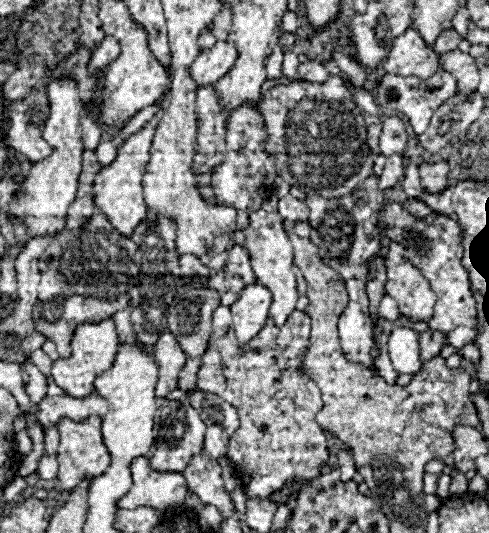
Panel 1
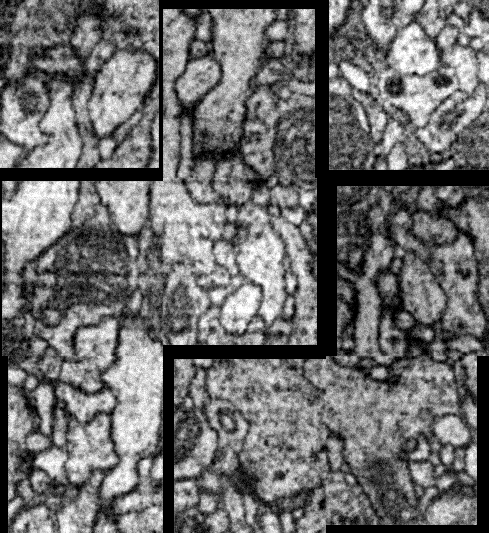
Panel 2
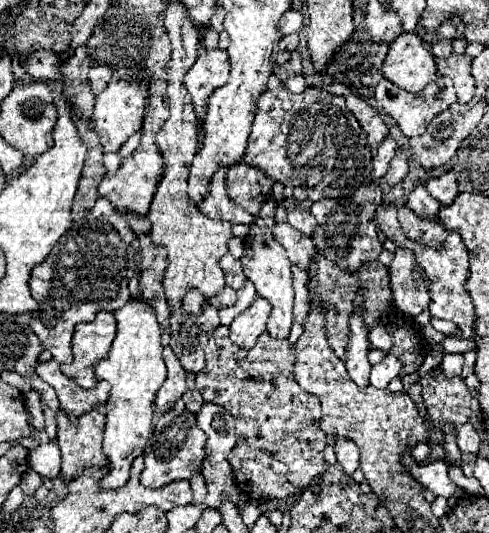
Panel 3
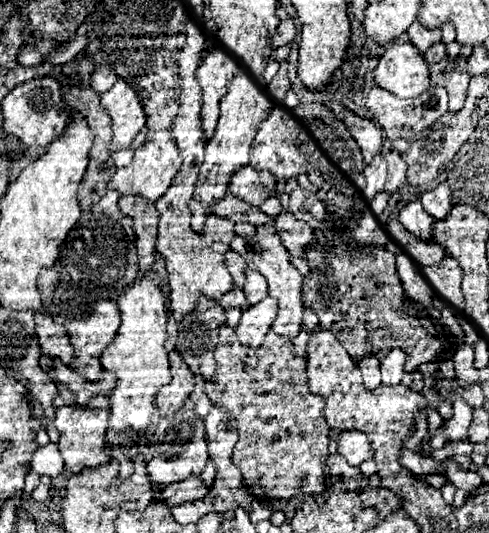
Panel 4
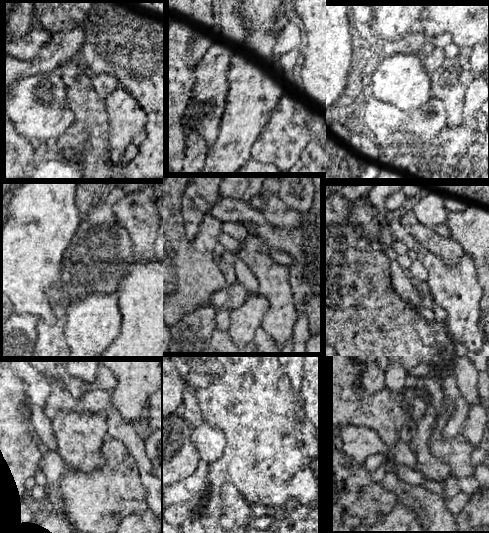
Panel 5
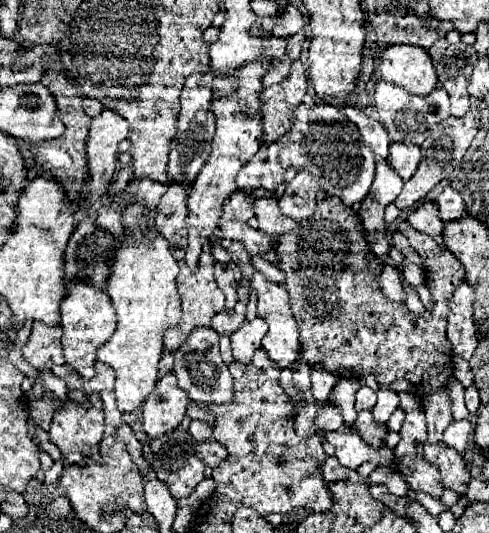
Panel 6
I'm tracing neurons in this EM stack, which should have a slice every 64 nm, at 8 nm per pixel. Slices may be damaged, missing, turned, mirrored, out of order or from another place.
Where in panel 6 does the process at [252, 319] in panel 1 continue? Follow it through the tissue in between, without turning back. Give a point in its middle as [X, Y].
[245, 342]

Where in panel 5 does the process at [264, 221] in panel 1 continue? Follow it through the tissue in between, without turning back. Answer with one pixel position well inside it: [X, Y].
[274, 280]

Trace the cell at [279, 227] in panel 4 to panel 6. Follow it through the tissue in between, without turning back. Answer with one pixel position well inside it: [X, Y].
[271, 220]

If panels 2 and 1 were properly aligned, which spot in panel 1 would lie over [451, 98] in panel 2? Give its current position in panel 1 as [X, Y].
[448, 106]

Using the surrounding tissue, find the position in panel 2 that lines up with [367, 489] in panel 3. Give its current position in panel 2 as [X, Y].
[354, 480]

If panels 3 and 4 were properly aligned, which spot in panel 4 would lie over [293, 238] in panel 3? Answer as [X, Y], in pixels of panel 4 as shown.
[299, 232]

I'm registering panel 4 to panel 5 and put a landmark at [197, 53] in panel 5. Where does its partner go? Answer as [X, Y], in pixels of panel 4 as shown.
[194, 65]

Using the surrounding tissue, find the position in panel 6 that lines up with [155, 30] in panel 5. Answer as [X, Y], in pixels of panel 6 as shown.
[140, 45]

